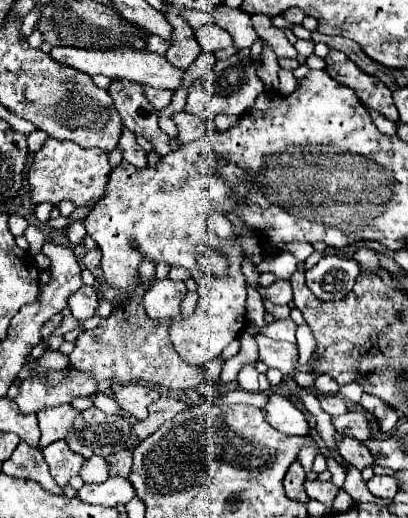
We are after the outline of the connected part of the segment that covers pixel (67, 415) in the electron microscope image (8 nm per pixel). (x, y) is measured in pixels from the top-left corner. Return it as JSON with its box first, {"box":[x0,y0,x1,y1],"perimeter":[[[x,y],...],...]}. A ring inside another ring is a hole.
{"box":[38,404,78,448],"perimeter":[[[64,404],[64,406],[56,406],[56,408],[46,408],[46,410],[40,410],[38,414],[38,426],[40,426],[40,444],[38,448],[46,448],[48,444],[56,442],[56,440],[62,440],[66,436],[66,430],[72,426],[74,418],[78,416],[78,412]]]}

